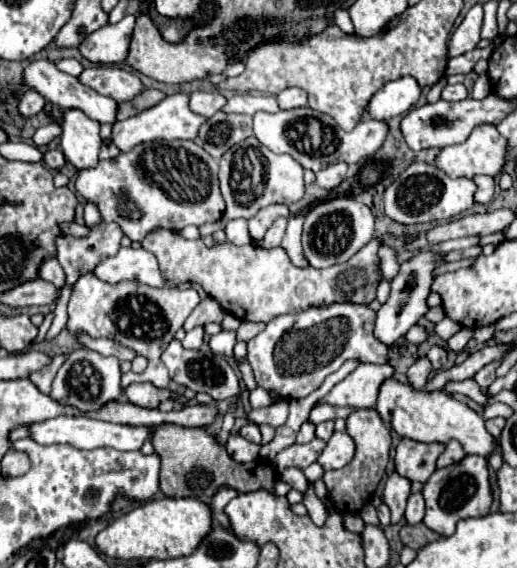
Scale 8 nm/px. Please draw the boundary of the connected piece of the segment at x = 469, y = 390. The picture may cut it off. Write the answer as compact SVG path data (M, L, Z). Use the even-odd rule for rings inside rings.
M473 380L449 382L449 384L445 386L445 392L447 392L447 394L465 394L465 396L469 396L471 400L475 400L477 404L487 406L487 396L483 396L483 394L481 394L479 386L477 386Z

